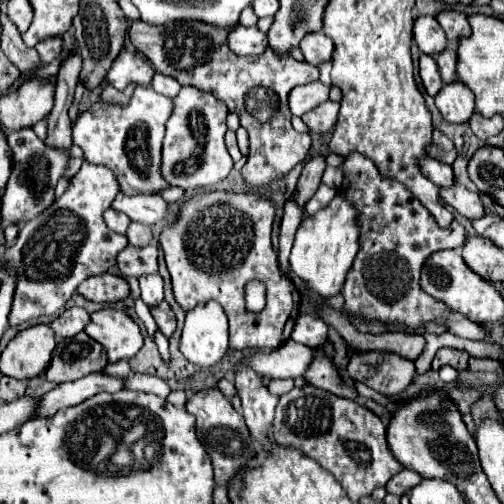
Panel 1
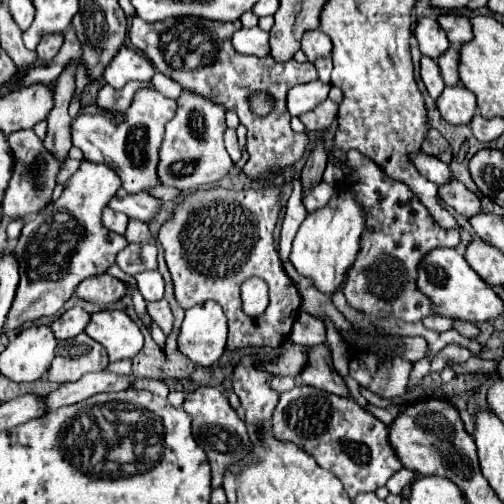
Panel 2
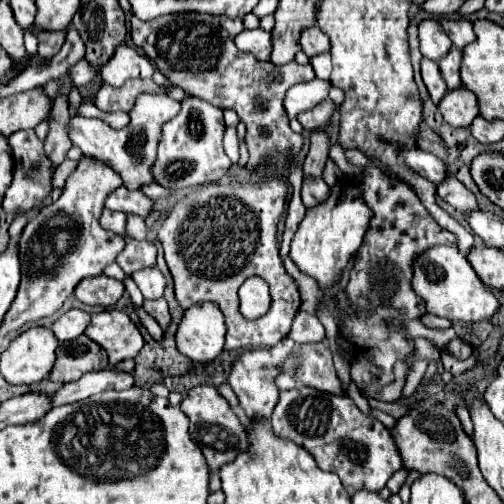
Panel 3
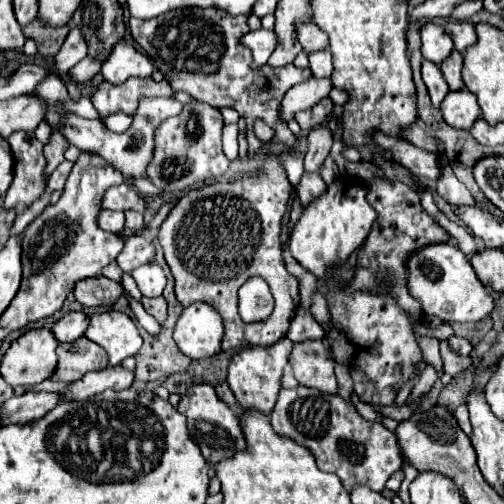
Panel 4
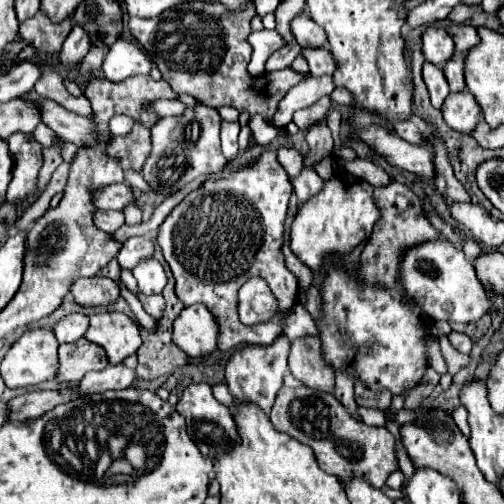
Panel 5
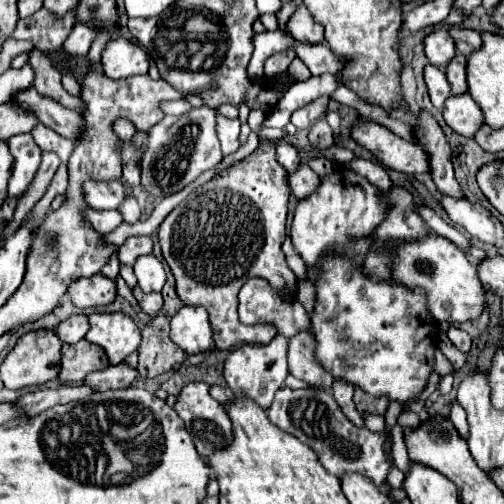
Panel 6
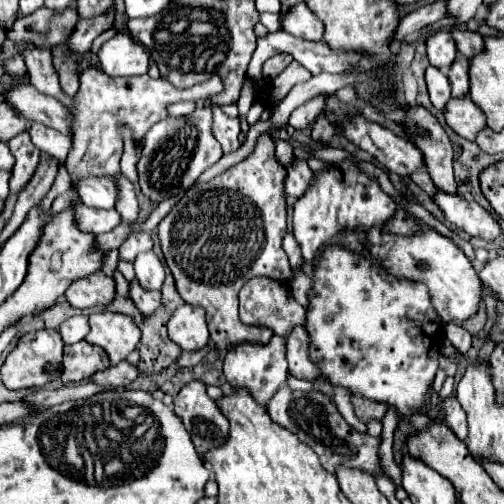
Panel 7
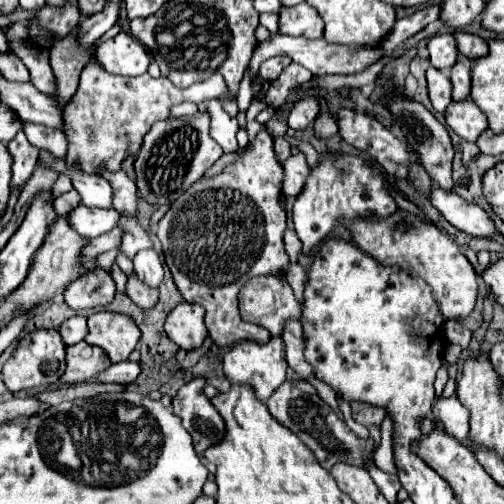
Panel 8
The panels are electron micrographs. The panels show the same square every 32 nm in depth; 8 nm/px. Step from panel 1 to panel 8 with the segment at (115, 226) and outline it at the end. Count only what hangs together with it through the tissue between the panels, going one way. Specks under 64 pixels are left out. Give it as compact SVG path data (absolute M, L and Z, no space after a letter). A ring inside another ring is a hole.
M80 204L68 214L68 222L76 228L76 232L80 232L80 236L94 238L116 226L118 212L114 208L88 208Z

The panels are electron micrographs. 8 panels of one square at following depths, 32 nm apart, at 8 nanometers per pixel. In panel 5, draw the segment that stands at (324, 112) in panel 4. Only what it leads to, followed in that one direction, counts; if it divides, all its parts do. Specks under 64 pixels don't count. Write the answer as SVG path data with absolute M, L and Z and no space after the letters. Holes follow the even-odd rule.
M322 96L316 104L294 112L292 122L294 122L300 130L308 130L312 124L324 120L326 114L328 114L328 110L330 110L330 96Z

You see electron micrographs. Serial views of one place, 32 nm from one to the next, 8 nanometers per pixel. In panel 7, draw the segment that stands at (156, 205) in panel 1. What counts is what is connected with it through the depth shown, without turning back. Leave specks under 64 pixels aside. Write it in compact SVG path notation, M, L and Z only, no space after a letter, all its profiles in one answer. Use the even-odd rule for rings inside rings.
M86 176L86 178L80 178L76 182L76 188L78 188L82 204L86 204L90 208L108 210L108 208L114 208L114 204L116 204L118 190L110 178Z

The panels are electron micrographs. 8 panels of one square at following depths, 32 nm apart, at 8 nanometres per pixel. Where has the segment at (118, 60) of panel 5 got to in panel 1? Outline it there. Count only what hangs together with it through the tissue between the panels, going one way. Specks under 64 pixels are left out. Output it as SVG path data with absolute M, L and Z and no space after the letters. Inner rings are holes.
M122 48L120 56L112 62L112 68L106 74L106 82L116 90L126 88L130 82L148 86L152 82L154 72L154 66L146 58L142 58L142 54Z

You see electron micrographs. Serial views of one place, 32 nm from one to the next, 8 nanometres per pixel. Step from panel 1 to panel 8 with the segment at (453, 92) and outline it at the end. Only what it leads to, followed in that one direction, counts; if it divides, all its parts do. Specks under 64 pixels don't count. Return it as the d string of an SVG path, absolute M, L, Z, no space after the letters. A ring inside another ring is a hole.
M464 100L464 102L452 102L446 108L446 124L460 138L476 142L478 136L488 128L488 118L472 100Z

